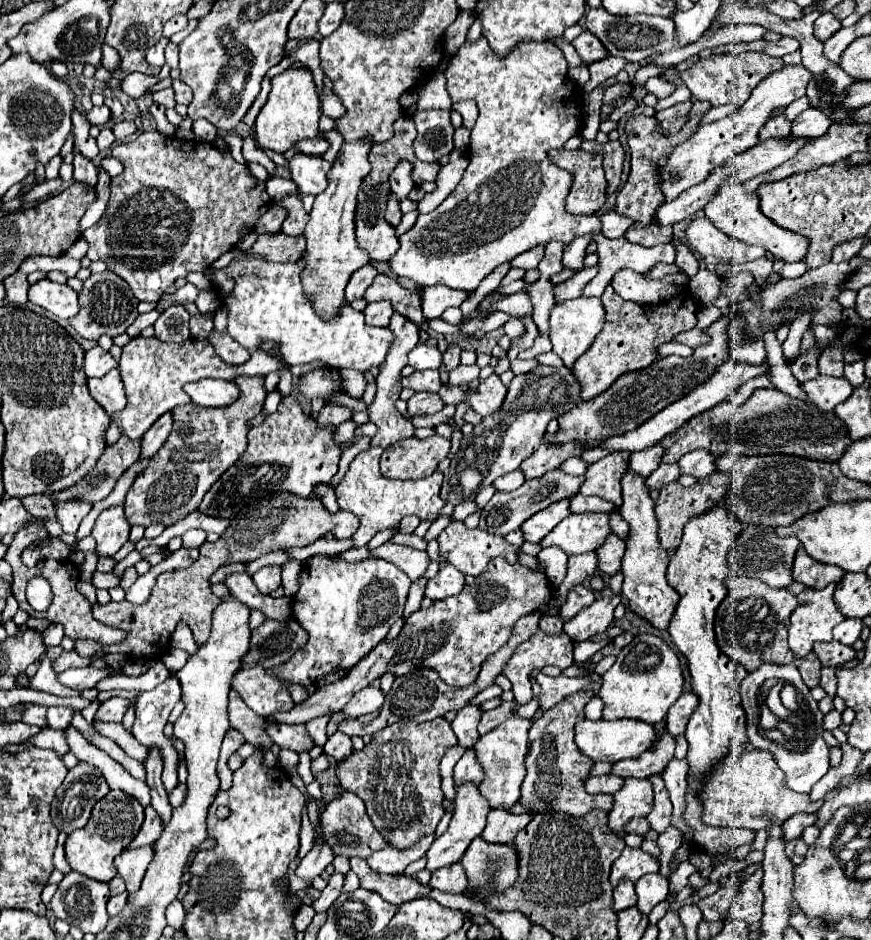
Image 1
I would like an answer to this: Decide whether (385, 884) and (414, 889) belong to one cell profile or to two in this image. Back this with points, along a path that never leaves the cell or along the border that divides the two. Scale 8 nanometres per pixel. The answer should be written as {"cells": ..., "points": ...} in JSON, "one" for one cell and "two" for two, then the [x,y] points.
{"cells":"one","points":[[402,887]]}

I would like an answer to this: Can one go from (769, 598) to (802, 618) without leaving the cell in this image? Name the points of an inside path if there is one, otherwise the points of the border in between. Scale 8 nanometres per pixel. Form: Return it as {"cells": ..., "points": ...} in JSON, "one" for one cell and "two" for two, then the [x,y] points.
{"cells":"two","points":[[797,596],[799,606],[790,616],[788,630],[789,649],[791,649],[796,658],[807,656],[812,650]]}

